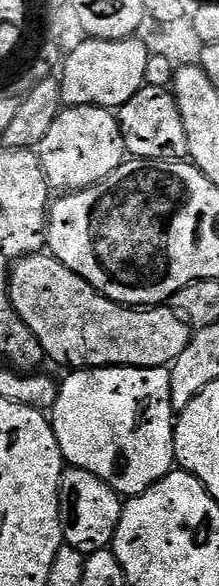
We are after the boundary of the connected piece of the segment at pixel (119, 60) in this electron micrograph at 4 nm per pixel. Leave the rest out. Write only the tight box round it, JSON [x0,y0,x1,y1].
[58,37,149,109]

